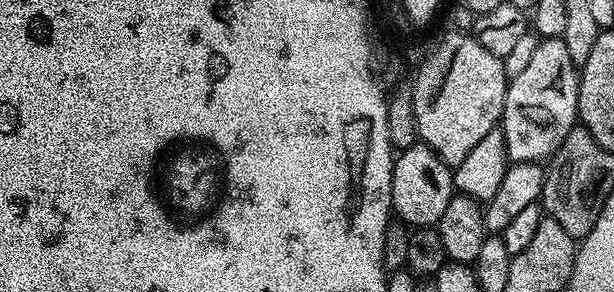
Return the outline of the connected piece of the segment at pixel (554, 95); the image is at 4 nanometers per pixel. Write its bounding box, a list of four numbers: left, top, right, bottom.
[501,37,580,163]

